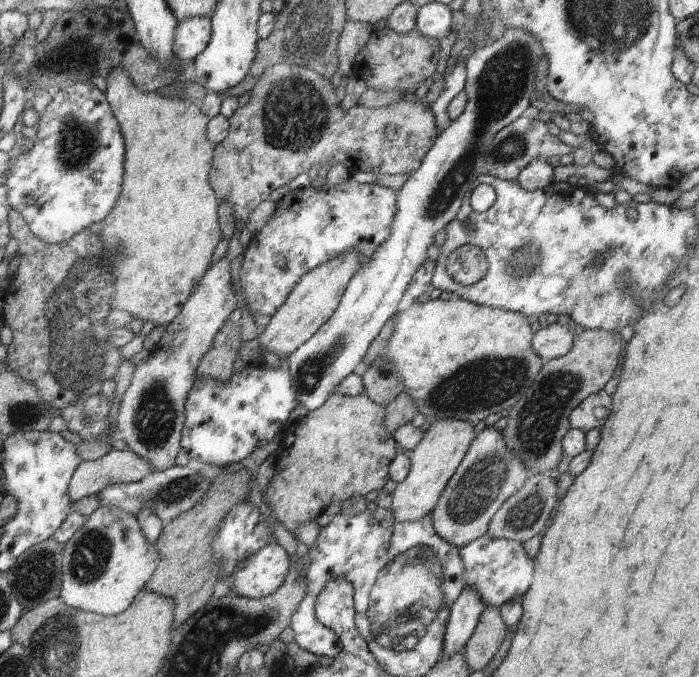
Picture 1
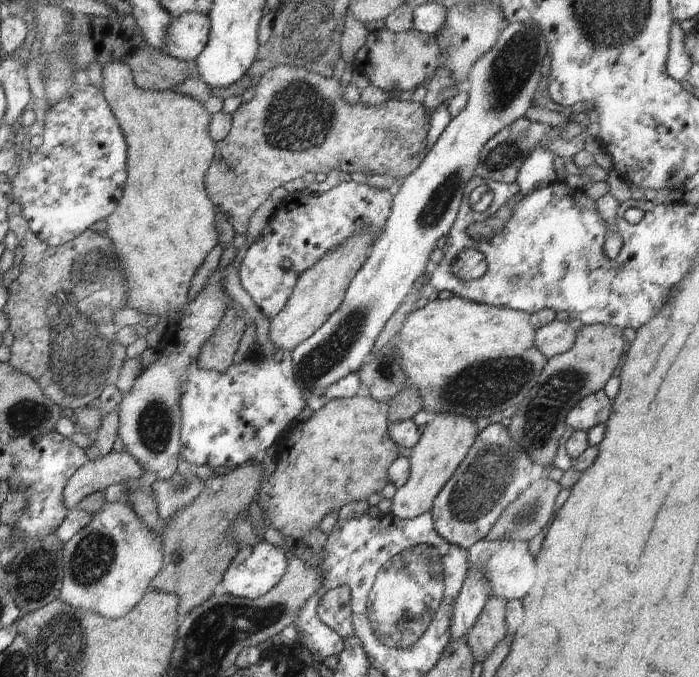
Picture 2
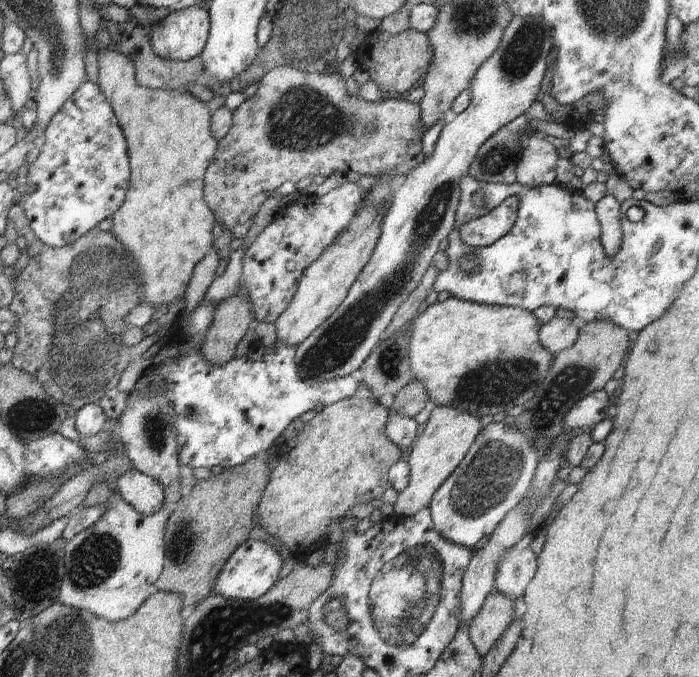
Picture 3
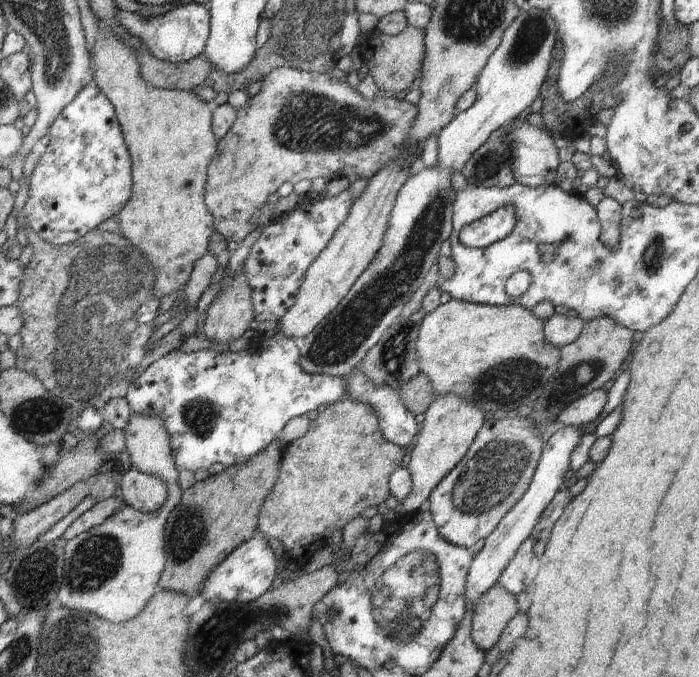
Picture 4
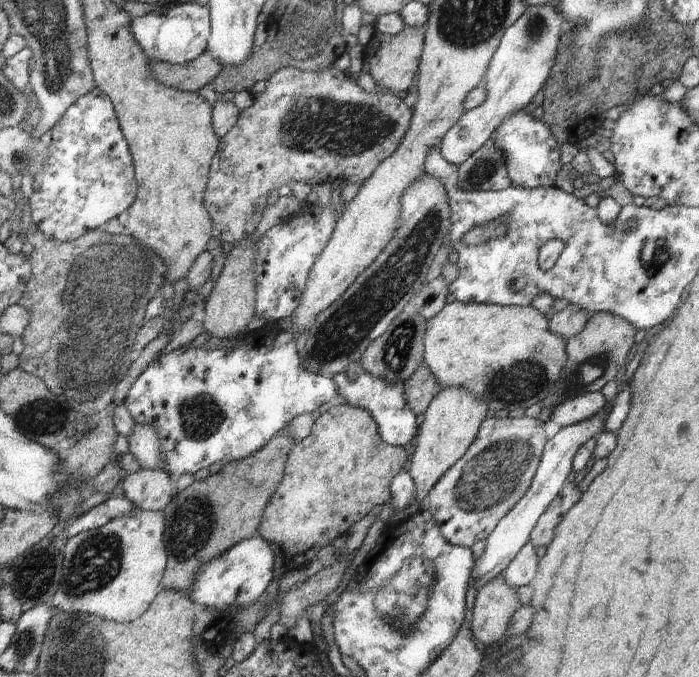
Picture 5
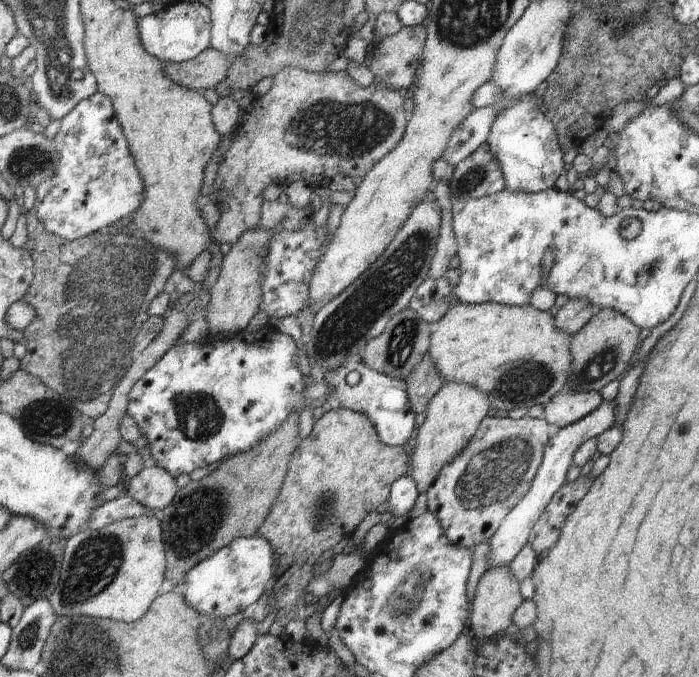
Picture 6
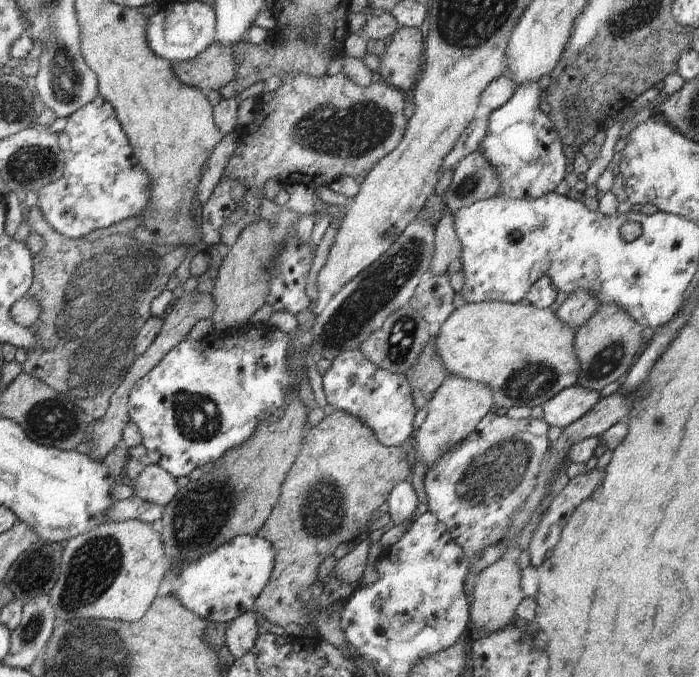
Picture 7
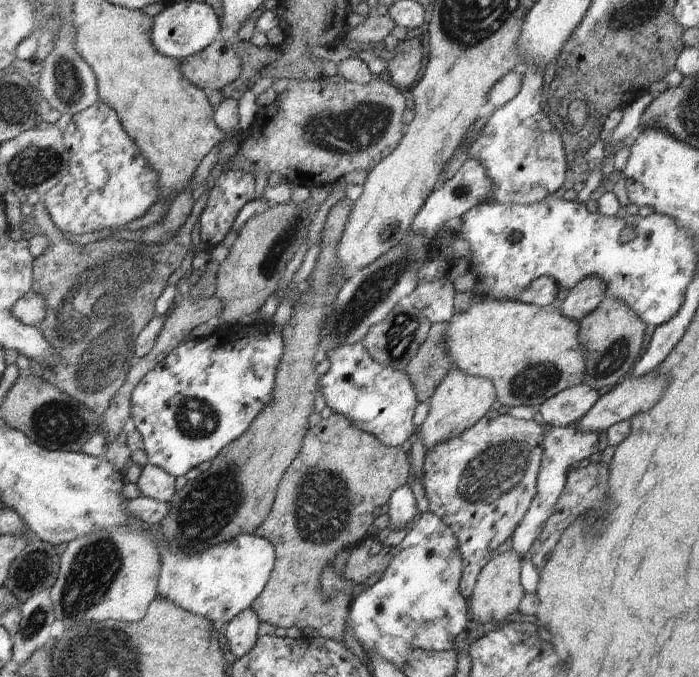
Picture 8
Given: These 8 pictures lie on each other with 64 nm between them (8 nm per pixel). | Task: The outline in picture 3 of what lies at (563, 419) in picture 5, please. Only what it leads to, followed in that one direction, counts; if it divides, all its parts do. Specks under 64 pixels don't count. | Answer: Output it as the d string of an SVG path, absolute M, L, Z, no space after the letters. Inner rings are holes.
M594 391L592 394L581 398L564 416L564 426L568 430L578 428L590 428L606 417L613 416L613 409L610 408L610 400L606 391Z

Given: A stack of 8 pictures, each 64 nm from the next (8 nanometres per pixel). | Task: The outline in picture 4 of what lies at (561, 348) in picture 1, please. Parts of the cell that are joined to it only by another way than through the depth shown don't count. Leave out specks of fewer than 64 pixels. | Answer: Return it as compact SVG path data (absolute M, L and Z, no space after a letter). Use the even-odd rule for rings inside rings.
M554 314L544 321L544 336L552 346L562 348L578 340L584 323L580 316Z

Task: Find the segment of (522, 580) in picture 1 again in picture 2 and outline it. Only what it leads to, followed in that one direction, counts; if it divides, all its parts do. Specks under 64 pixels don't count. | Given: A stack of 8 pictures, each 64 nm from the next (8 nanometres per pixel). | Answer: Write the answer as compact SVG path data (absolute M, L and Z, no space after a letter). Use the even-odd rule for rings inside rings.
M496 539L493 541L481 540L474 546L467 548L470 566L476 566L484 572L488 580L488 594L500 600L510 601L513 598L524 598L536 580L535 557L530 554L529 542L526 540Z

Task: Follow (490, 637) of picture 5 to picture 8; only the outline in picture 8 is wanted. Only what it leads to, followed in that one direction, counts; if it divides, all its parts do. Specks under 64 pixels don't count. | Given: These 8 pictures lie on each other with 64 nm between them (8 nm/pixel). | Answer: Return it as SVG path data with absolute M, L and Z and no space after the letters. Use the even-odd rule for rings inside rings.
M510 550L510 552L491 559L482 568L477 577L472 597L468 600L470 617L473 621L483 626L484 624L498 624L498 622L518 616L521 601L526 594L520 581L523 560L523 556Z

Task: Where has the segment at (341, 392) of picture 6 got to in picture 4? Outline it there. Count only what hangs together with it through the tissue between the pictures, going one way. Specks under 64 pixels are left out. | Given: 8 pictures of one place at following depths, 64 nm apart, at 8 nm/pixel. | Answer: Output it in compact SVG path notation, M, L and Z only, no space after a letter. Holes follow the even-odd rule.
M359 367L350 370L350 374L344 374L344 376L340 376L340 378L344 378L344 380L348 382L348 386L350 386L348 392L346 392L348 397L352 398L352 400L356 400L356 402L362 402L362 404L368 404L368 406L374 408L374 412L376 412L376 416L378 416L378 424L380 425L380 432L382 432L384 440L404 450L414 442L414 436L418 434L421 425L416 424L415 416L408 412L408 410L404 408L404 404L400 402L400 388L392 390L392 388L388 388L388 386L376 386L376 384L372 384L372 382L362 374L362 370L360 370Z

